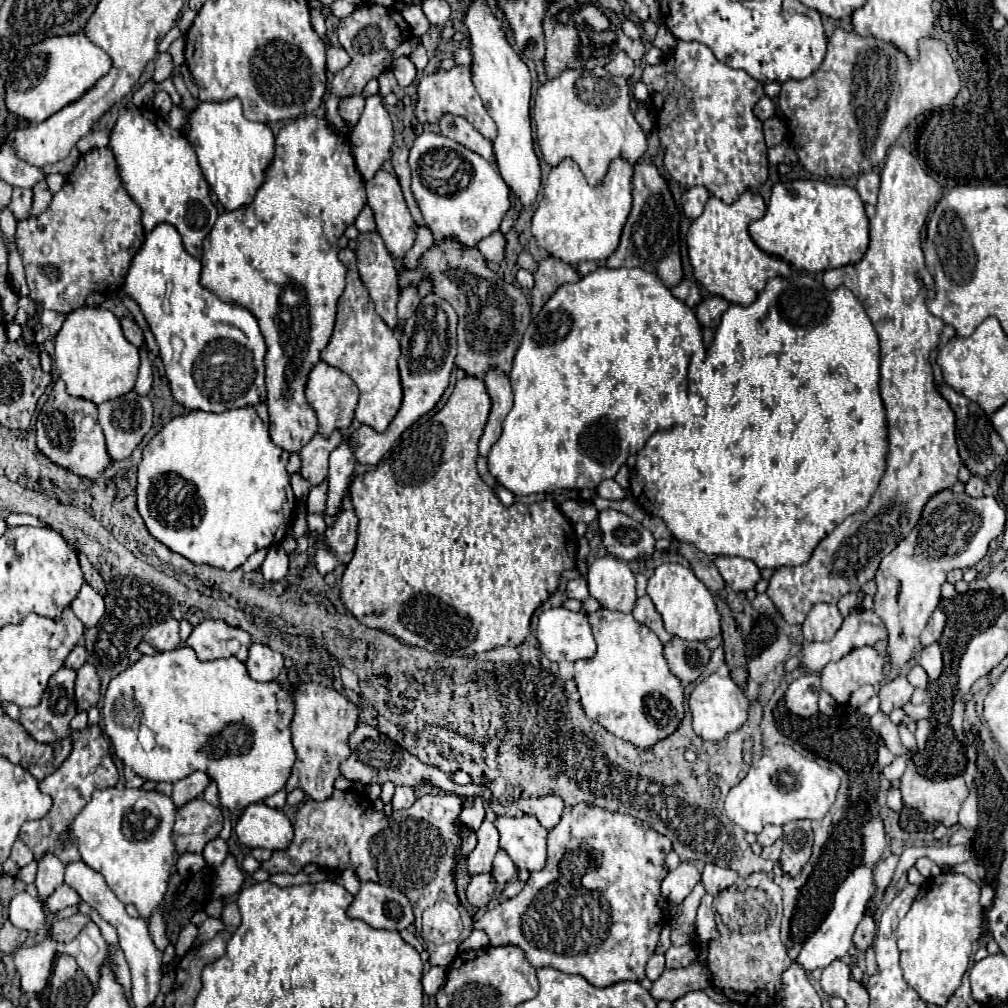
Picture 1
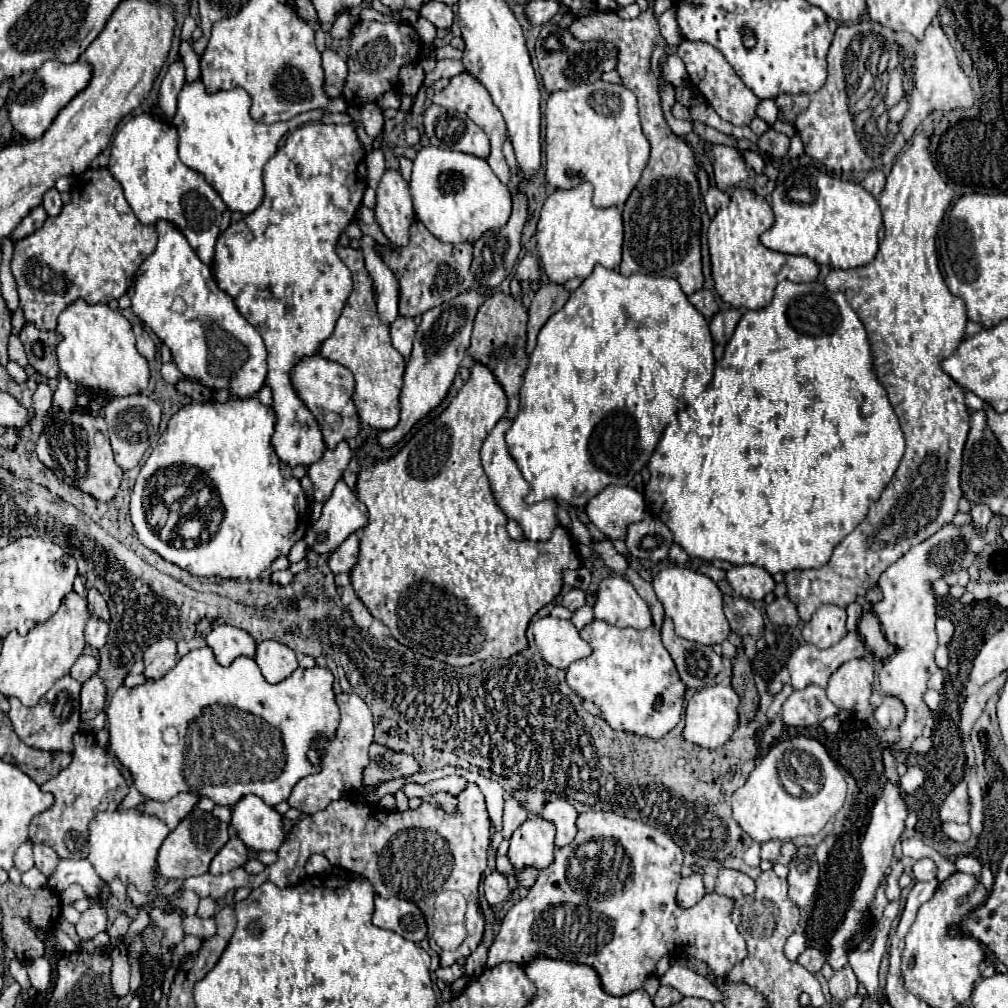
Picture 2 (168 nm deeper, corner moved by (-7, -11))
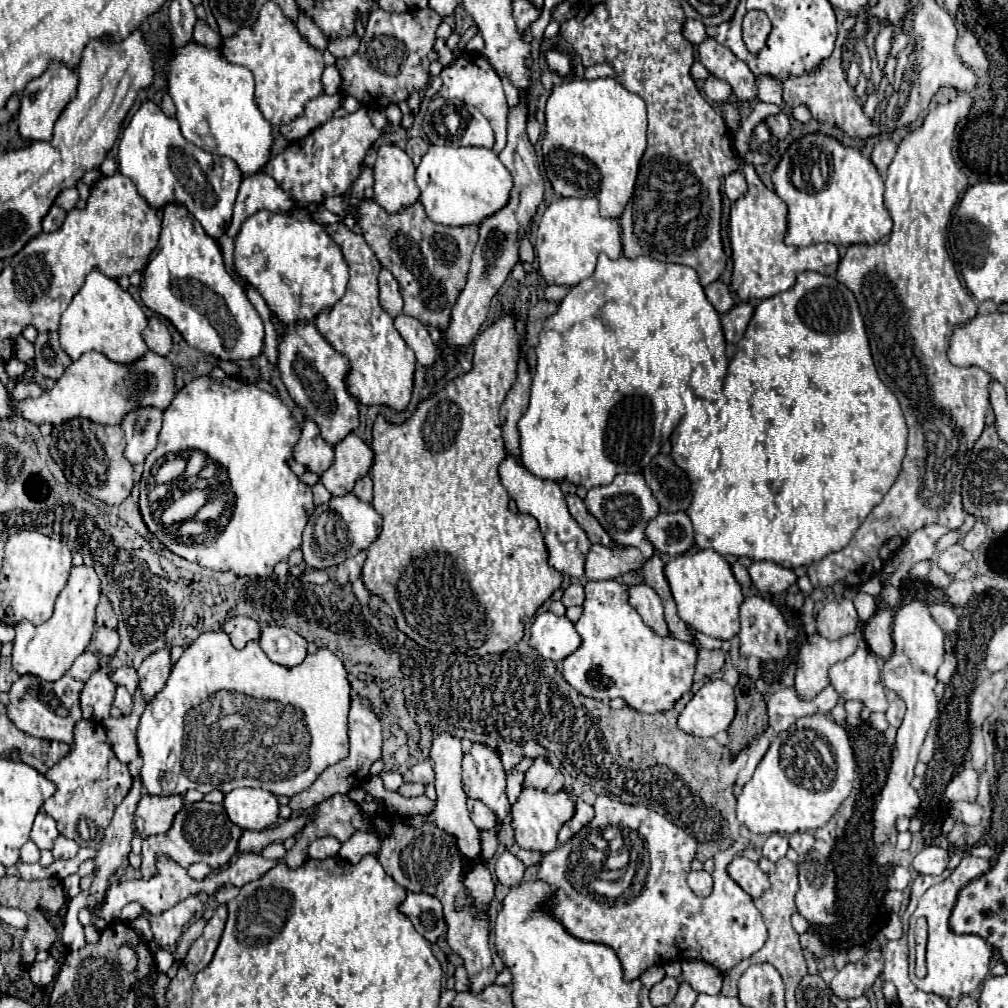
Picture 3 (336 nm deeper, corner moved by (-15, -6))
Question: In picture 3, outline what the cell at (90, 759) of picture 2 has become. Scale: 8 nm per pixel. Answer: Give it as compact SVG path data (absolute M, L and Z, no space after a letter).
M79 720L75 724L75 742L71 750L53 764L45 776L57 786L57 790L43 804L43 810L57 820L63 836L75 840L81 848L97 848L115 808L127 796L133 782L127 764L119 762L111 750L103 724L95 720Z

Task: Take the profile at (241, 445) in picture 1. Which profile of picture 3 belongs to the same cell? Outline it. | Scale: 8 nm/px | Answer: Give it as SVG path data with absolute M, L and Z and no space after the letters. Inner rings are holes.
M211 376L193 378L163 410L159 444L145 460L143 478L139 482L139 508L147 528L169 550L191 562L197 562L203 568L217 572L233 570L237 576L271 576L275 564L285 562L287 556L299 548L301 532L309 520L309 512L315 510L311 488L303 484L289 468L289 460L299 436L301 426L281 398L257 388L255 384L247 384L229 376L225 380ZM187 450L201 450L213 462L223 462L223 468L229 474L231 490L235 492L231 520L209 544L187 546L169 538L163 528L157 528L147 500L147 480L151 476L151 466L167 454L179 454Z

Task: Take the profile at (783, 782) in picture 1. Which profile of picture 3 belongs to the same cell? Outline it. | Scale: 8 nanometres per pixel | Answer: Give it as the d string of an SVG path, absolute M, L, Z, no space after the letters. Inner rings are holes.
M811 714L799 718L789 730L777 734L763 760L757 764L753 778L743 786L737 798L737 820L755 834L793 834L821 828L831 820L841 802L849 796L855 780L855 768L855 756L843 726L839 726L827 714ZM807 732L815 732L829 744L835 768L829 768L821 754L805 750L805 742L801 740L805 740Z

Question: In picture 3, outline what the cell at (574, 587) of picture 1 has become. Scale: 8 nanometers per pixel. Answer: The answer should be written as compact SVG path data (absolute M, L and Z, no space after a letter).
M573 582L565 592L563 592L563 598L561 598L561 602L563 602L563 606L581 606L583 604L583 600L585 600L585 594L583 594L583 586L579 584L579 582Z

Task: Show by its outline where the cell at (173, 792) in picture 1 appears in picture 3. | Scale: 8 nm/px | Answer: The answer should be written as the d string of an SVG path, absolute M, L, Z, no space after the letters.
M145 794L135 812L135 832L141 838L163 834L171 828L175 812L183 808L181 796L151 796Z

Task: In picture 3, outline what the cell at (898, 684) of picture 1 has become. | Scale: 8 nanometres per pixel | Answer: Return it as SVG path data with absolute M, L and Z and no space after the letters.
M901 698L893 700L893 702L889 704L889 710L887 710L885 716L887 716L887 722L889 722L891 726L899 728L899 726L901 726L901 720L903 720L903 716L905 716L905 704L903 704L903 700L901 700Z

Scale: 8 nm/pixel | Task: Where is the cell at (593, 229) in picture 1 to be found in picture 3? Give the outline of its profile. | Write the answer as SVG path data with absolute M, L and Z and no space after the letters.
M559 198L545 210L539 222L535 250L539 272L547 284L575 286L591 276L601 252L611 260L621 256L619 222L599 216L599 202L595 198Z

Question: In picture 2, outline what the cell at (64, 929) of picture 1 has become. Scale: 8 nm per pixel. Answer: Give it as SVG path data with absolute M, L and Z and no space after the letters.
M99 897L99 901L93 901L93 907L81 915L81 921L75 927L81 941L89 941L97 933L105 931L107 929L107 901L103 901L103 897Z

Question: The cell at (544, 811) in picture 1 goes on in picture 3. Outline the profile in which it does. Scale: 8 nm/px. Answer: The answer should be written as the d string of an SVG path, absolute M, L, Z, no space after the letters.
M575 800L575 804L577 804L575 816L559 830L559 844L565 844L573 834L577 834L583 826L587 826L593 820L593 806L585 804L583 800Z

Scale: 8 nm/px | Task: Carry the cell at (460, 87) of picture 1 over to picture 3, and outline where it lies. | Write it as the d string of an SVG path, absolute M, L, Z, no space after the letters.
M465 52L457 58L457 62L443 68L439 78L443 80L439 96L457 98L457 100L463 100L465 104L475 106L491 122L491 128L495 132L493 152L499 154L505 148L505 136L507 136L507 100L505 100L505 92L501 86L501 78L497 76L497 72L489 64L489 60L483 54L467 54Z

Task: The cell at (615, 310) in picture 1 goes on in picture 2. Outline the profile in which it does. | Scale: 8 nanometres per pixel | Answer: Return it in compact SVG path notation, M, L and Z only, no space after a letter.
M601 265L595 267L595 271L581 283L579 289L571 293L567 303L561 311L551 315L551 319L543 325L537 337L537 347L529 357L529 367L523 377L521 385L521 401L519 401L519 413L507 431L507 447L511 457L515 459L523 479L531 485L529 495L525 497L527 503L539 503L545 499L553 499L557 503L567 503L573 507L585 507L589 499L597 497L607 485L629 485L635 477L635 473L641 471L641 467L649 461L655 445L659 443L659 437L663 435L665 427L673 421L677 421L679 411L693 409L699 413L699 417L713 411L713 391L709 383L715 375L715 365L721 359L714 356L713 339L709 333L709 323L705 317L687 301L685 293L681 291L679 283L671 277L647 277L641 273L635 273L631 277L623 277L615 269L605 269Z

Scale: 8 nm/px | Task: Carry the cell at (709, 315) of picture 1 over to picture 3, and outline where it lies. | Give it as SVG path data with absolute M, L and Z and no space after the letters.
M747 302L737 304L737 306L731 308L731 312L723 314L721 316L721 324L723 324L725 340L731 342L731 344L737 344L743 338L751 316L753 316L753 306L747 304Z

